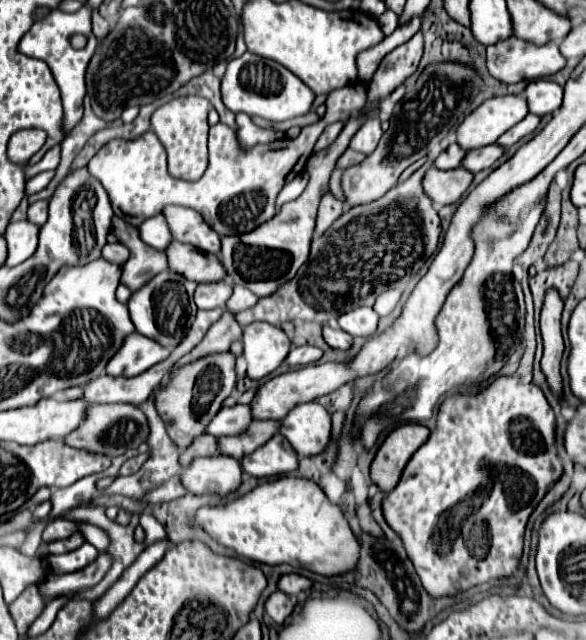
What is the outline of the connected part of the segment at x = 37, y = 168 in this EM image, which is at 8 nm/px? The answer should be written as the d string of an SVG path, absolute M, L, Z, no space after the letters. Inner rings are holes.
M53 146L53 148L47 150L47 154L41 158L41 162L37 162L37 164L33 164L33 166L31 166L31 164L27 166L27 176L31 178L31 176L35 176L35 174L39 174L39 172L55 170L57 164L59 164L59 146Z

